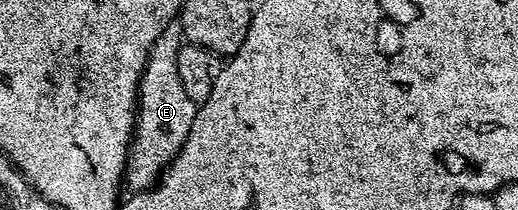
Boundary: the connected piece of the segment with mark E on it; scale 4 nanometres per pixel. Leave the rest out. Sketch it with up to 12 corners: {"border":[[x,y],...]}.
{"border":[[182,25],[152,42],[125,187],[145,192],[188,138],[196,106],[178,69]]}

